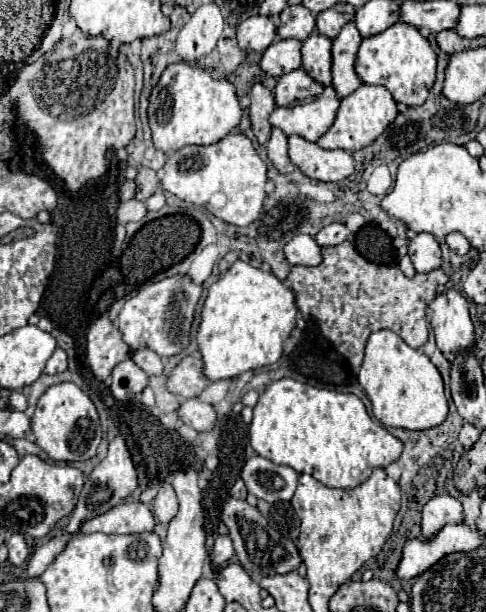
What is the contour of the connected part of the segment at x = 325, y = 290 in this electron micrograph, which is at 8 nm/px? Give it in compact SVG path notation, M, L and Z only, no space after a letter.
M348 240L332 248L322 248L322 262L316 268L292 266L286 278L286 284L296 292L302 316L314 316L318 320L324 338L350 362L354 372L362 364L364 346L372 332L394 330L408 346L424 346L428 340L428 300L432 300L438 286L446 282L448 276L442 268L406 278L398 266L374 264L362 258Z

